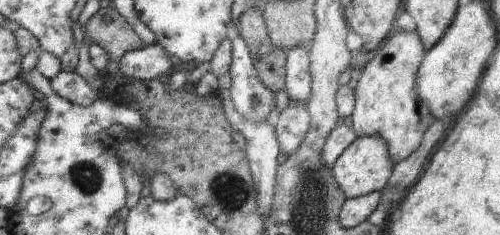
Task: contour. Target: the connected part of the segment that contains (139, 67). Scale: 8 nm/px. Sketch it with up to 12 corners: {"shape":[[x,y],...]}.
{"shape":[[159,43],[130,51],[119,69],[132,80],[149,81],[176,71]]}

